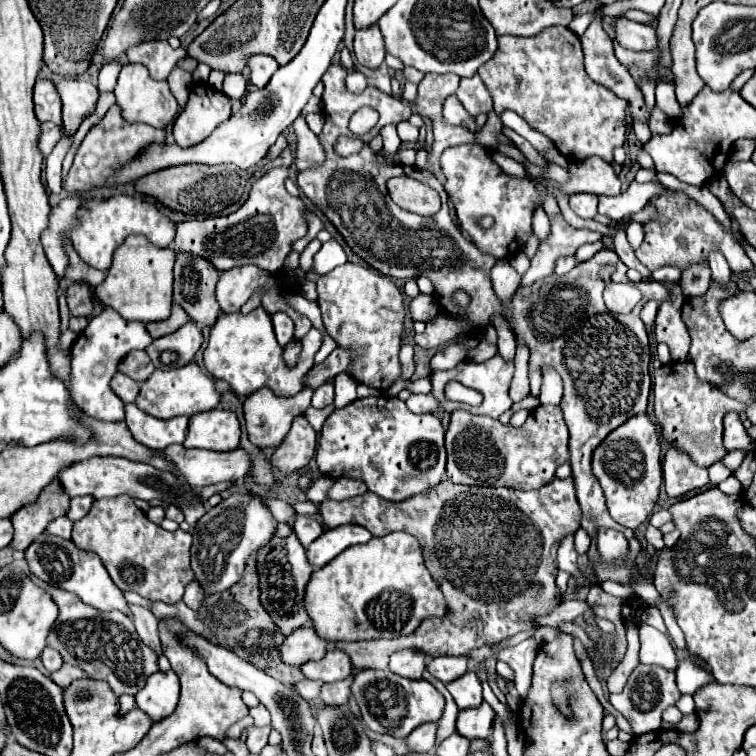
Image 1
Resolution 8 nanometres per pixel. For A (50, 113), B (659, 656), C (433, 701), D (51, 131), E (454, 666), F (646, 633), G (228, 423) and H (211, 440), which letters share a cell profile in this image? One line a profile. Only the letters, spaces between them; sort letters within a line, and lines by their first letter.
A
B F
C
D
E
G H

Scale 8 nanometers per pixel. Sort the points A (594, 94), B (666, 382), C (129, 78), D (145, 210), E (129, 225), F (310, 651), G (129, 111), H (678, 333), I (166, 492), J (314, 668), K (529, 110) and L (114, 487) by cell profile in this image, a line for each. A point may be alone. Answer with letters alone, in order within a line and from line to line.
A K
B
C G
D E
F
H
I L
J

